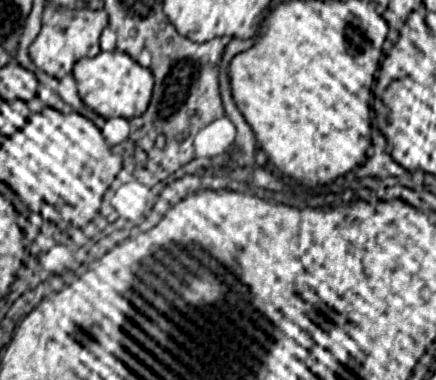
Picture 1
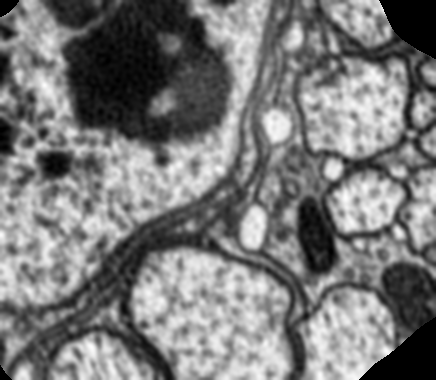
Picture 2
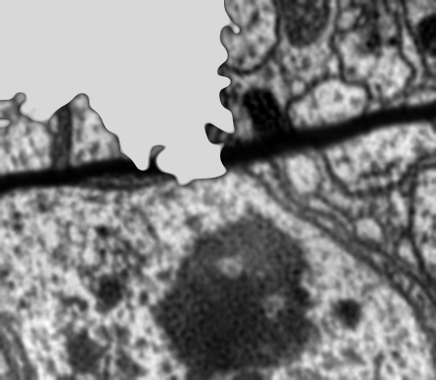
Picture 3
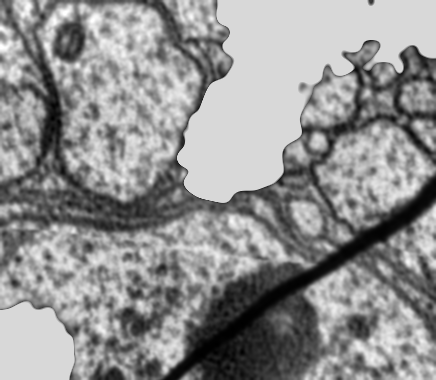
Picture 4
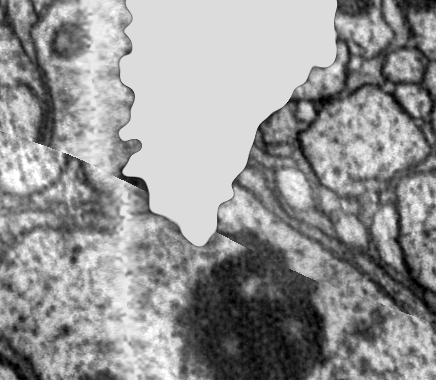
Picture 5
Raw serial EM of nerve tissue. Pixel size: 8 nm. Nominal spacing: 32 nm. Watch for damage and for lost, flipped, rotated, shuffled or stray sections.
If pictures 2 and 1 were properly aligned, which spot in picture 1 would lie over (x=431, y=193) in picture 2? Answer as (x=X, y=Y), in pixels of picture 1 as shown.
(x=57, y=48)

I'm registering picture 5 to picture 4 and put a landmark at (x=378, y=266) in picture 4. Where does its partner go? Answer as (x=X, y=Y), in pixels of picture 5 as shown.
(x=359, y=261)

